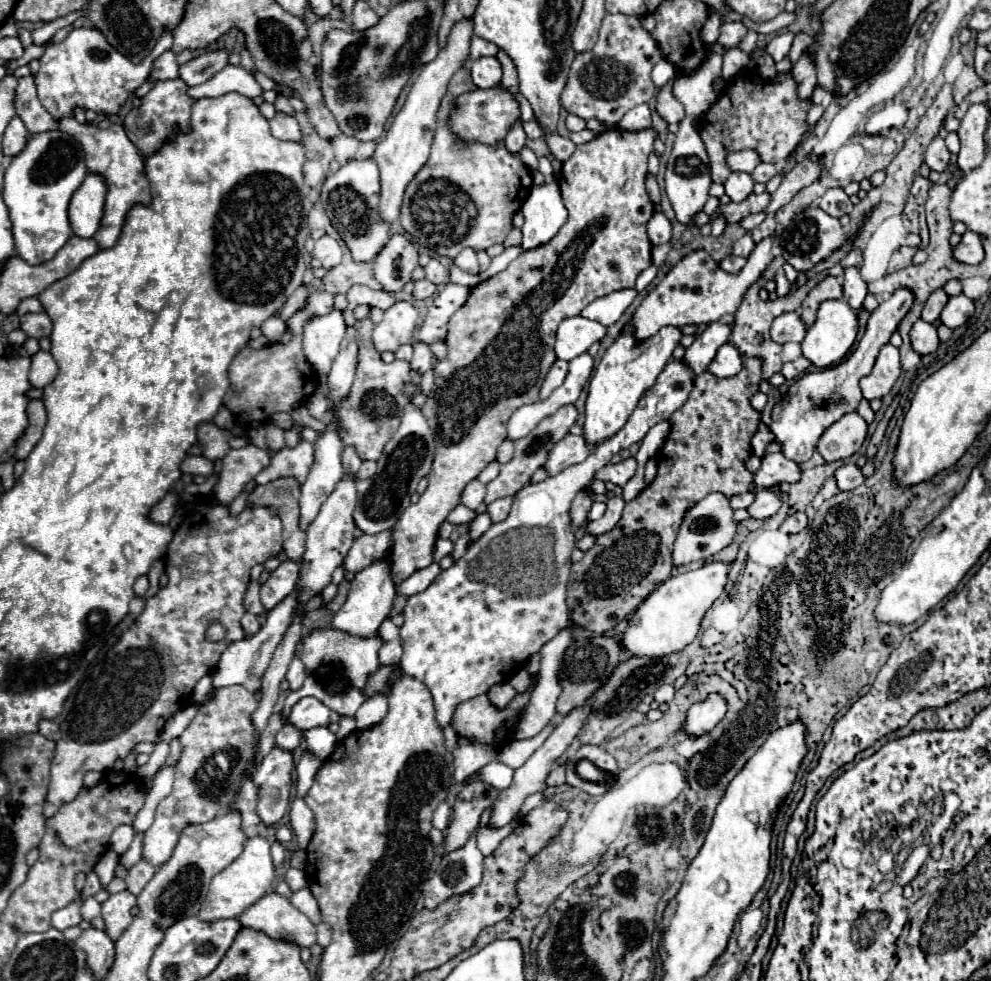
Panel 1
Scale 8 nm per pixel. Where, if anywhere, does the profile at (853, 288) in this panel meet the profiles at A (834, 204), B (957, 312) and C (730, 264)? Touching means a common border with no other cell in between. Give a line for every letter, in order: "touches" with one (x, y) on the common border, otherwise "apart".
A: apart
B: apart
C: apart

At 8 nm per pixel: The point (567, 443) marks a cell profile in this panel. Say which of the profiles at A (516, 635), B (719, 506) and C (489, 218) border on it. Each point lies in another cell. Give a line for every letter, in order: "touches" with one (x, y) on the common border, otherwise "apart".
A: touches (573, 464)
B: apart
C: apart

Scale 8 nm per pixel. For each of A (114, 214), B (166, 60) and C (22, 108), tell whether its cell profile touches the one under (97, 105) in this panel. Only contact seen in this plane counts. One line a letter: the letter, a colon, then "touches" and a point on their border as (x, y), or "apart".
A: touches (64, 117)
B: touches (156, 59)
C: touches (41, 102)

